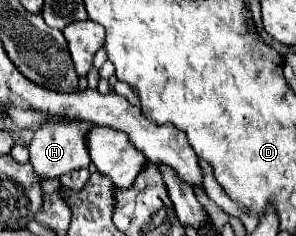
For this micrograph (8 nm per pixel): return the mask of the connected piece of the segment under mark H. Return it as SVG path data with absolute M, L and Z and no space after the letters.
M46 123L42 125L30 143L30 165L34 167L34 175L40 179L62 177L64 173L84 169L90 165L90 155L86 151L86 131L90 131L92 123Z

